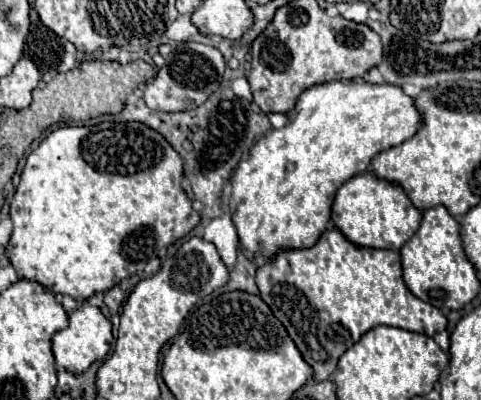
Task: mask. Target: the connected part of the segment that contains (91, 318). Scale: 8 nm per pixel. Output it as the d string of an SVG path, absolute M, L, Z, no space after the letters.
M84 303L70 315L70 325L52 337L52 351L60 367L64 367L70 373L84 373L94 361L106 357L110 341L112 341L112 323L104 317L104 313L96 305Z

